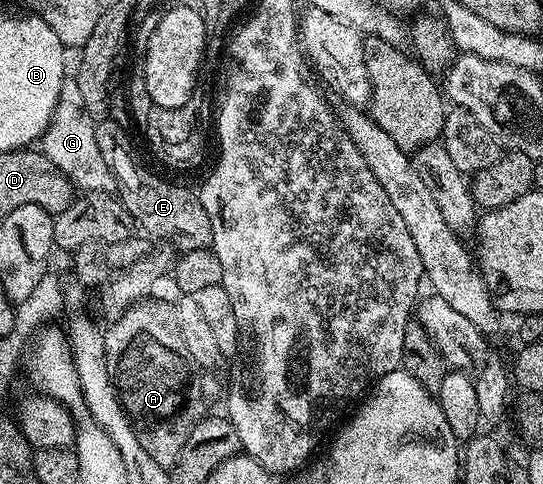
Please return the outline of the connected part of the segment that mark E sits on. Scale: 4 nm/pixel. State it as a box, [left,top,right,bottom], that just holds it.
[95,117,212,253]

